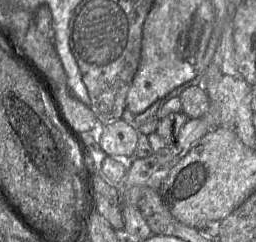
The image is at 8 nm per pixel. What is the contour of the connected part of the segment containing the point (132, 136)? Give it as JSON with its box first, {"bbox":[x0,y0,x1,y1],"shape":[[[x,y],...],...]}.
{"bbox":[98,119,139,163],"shape":[[[123,119],[101,125],[98,136],[99,145],[107,156],[125,159],[127,163],[135,157],[139,132]]]}

